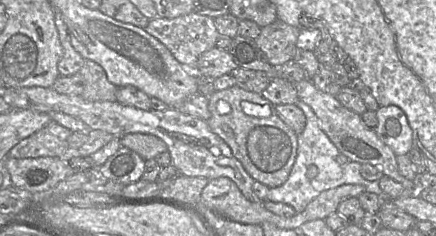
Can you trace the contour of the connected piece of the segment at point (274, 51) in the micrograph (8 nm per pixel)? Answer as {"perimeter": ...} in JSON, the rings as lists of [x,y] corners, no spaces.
{"perimeter":[[[276,19],[273,23],[261,28],[255,43],[266,55],[270,65],[281,67],[294,58],[298,49],[296,43],[299,30],[300,27],[294,27]]]}

